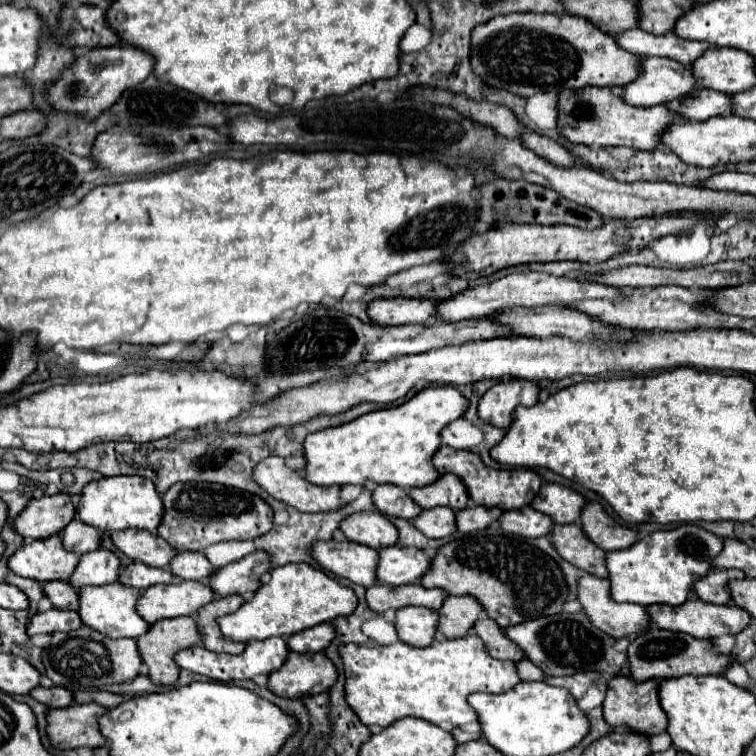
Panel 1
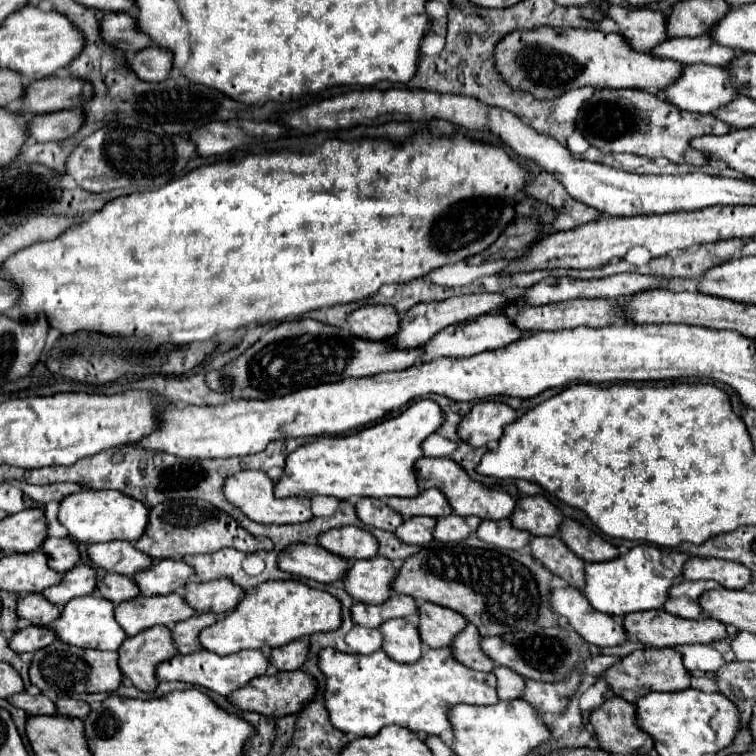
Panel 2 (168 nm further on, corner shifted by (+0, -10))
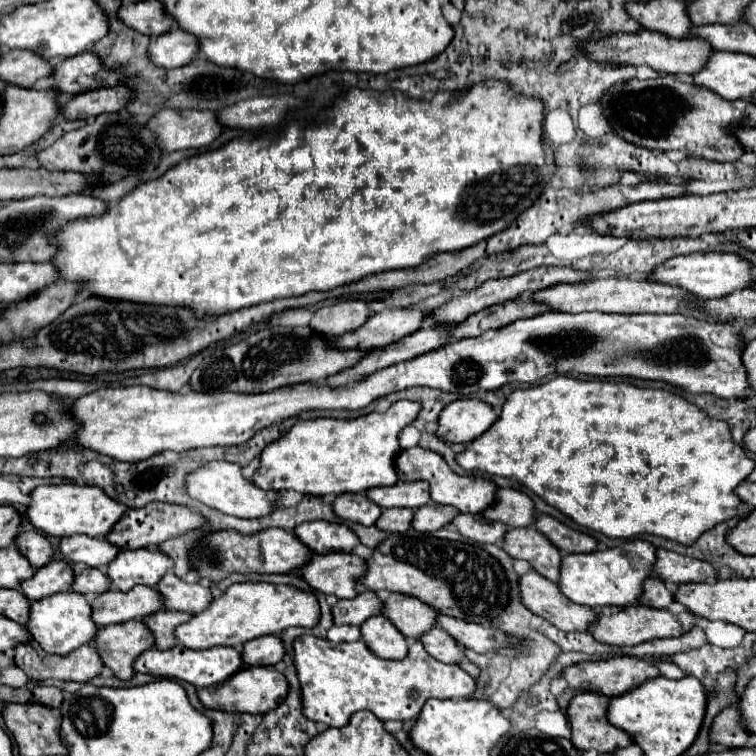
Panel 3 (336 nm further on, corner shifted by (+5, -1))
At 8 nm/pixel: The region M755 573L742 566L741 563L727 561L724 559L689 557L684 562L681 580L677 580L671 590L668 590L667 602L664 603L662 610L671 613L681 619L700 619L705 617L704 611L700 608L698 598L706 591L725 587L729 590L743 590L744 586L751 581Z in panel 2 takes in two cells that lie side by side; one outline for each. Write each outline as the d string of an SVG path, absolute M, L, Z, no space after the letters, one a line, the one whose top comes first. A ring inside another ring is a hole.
M689 557L681 578L688 581L712 580L729 590L743 590L755 573L741 563L724 559Z
M677 580L668 590L667 602L661 608L681 619L700 619L705 617L705 613L700 608L698 598L704 592L720 587L719 583L712 580Z

